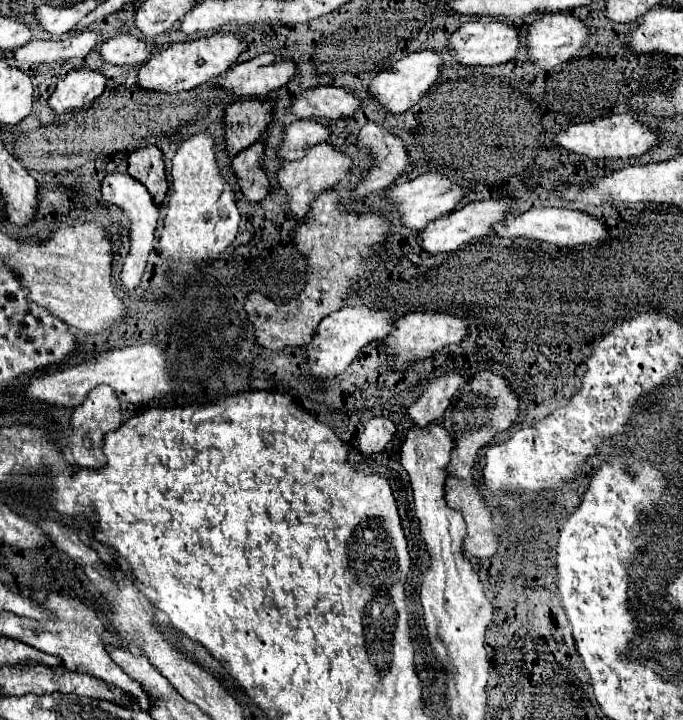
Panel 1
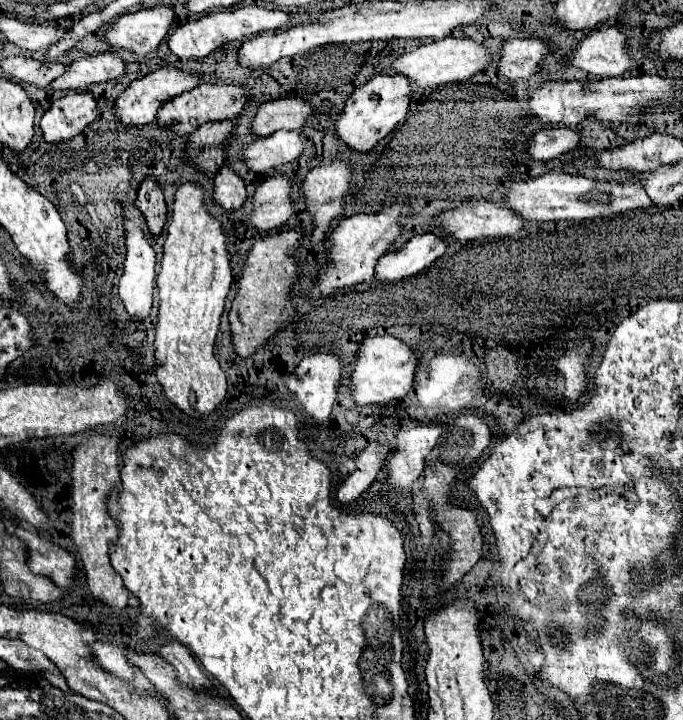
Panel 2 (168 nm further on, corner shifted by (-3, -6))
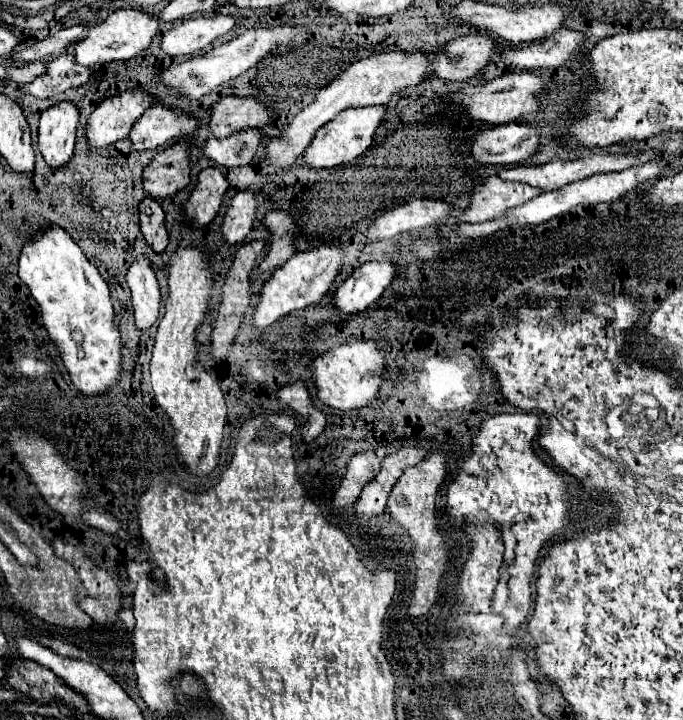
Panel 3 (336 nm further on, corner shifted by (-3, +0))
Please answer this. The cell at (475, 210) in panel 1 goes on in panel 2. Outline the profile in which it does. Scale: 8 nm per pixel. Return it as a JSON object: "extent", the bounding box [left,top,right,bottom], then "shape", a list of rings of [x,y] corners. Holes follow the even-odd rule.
{"extent":[377,232,447,280],"shape":[[[433,232],[413,236],[399,252],[391,252],[377,264],[379,280],[399,280],[431,266],[447,252],[447,242]]]}

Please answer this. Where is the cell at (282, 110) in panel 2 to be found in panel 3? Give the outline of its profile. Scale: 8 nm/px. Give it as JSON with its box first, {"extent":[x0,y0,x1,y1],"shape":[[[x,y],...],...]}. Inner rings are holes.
{"extent":[209,98,273,138],"shape":[[[221,98],[211,106],[209,132],[213,138],[225,138],[237,130],[263,128],[271,118],[273,110],[253,98]]]}

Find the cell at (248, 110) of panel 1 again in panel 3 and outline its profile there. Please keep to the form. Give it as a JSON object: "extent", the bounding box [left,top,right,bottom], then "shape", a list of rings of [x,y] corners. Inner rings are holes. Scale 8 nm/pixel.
{"extent":[143,144,189,198],"shape":[[[175,144],[159,152],[143,170],[143,190],[151,198],[167,198],[189,184],[189,152],[187,144]]]}

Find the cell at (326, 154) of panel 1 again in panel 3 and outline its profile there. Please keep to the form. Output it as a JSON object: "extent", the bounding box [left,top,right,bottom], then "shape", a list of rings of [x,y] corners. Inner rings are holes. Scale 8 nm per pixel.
{"extent":[221,192,255,244],"shape":[[[239,192],[229,200],[221,222],[221,236],[227,244],[239,244],[245,240],[255,220],[255,194]]]}

